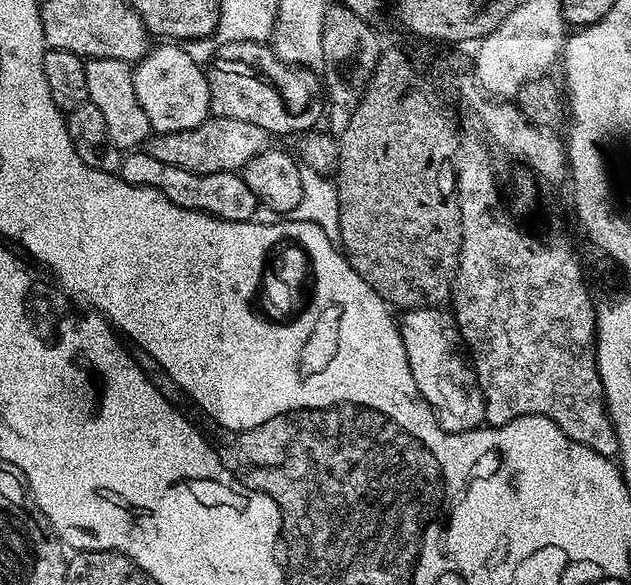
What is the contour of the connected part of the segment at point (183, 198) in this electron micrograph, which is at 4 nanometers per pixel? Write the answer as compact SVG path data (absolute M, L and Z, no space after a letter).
M143 148L124 153L118 175L134 186L148 186L161 192L161 196L173 200L173 204L182 210L200 210L221 220L250 222L257 209L255 194L238 173L229 170L212 174L185 172L185 168L173 168L173 164L164 164L154 156L149 156Z

